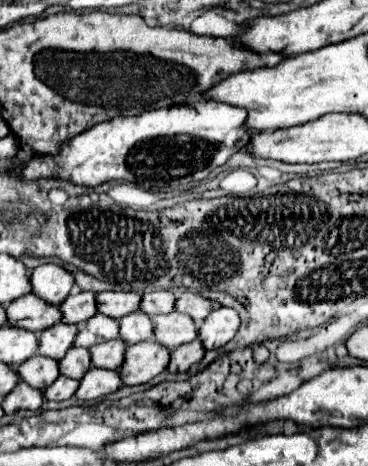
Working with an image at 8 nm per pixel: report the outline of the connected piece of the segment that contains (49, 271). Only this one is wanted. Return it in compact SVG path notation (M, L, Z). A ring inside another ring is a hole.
M44 264L34 268L30 274L30 284L32 294L36 294L40 300L48 304L60 304L74 288L74 278L62 266Z

